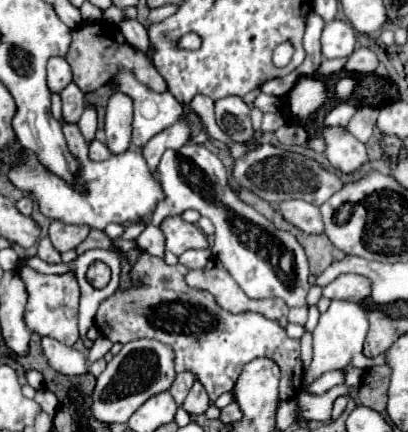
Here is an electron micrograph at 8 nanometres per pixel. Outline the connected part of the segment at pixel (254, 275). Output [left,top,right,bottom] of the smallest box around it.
[151,144,309,306]

